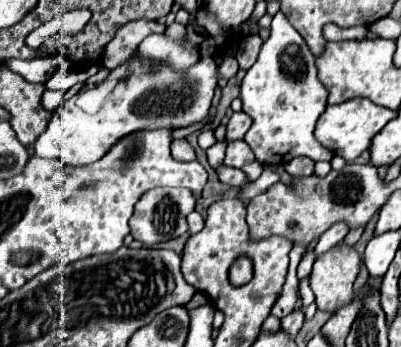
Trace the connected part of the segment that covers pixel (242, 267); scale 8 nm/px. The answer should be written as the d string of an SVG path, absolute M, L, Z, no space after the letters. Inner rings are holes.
M239 257L229 269L229 277L231 277L233 285L245 285L253 277L251 261L247 257Z

